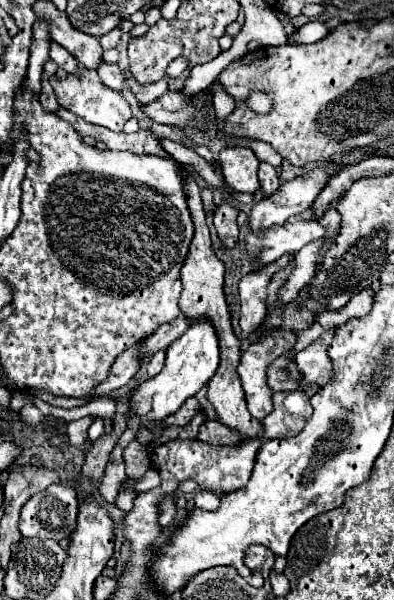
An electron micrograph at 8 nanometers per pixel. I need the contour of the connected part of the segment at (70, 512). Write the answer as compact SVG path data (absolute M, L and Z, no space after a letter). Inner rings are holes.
M51 484L43 494L35 494L27 500L19 528L27 538L53 538L59 542L75 530L77 514L79 502L75 490L65 484Z

